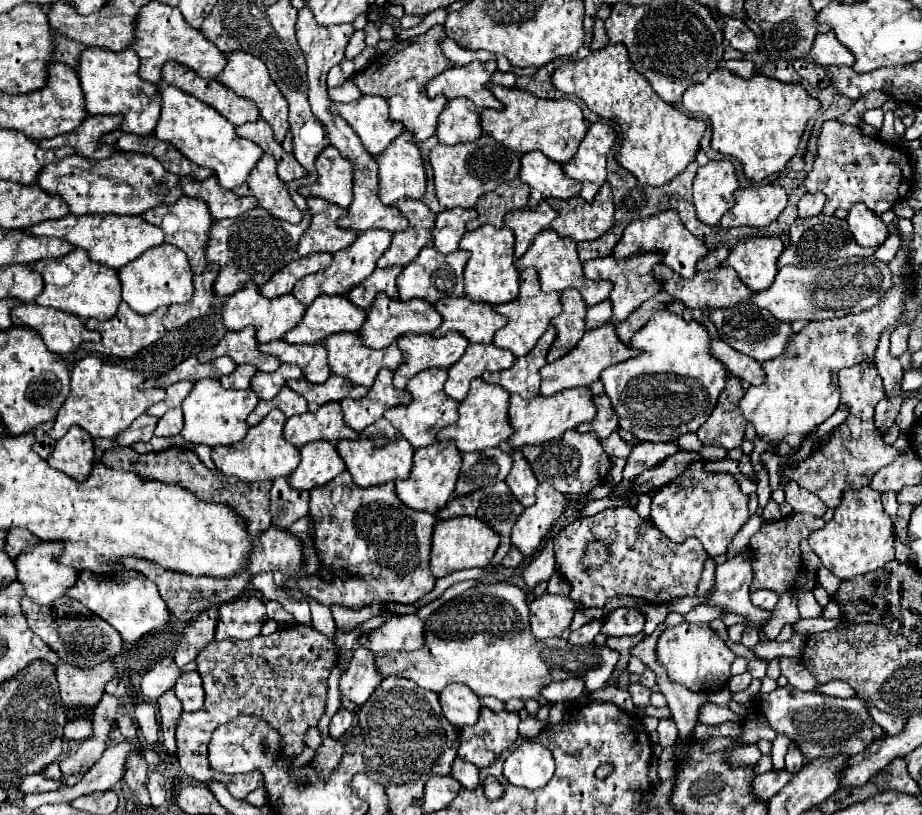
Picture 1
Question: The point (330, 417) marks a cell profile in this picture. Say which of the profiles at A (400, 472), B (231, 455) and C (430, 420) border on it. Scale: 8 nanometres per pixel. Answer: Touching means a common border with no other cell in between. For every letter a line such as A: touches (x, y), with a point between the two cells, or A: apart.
A: touches (348, 439)
B: touches (285, 438)
C: apart

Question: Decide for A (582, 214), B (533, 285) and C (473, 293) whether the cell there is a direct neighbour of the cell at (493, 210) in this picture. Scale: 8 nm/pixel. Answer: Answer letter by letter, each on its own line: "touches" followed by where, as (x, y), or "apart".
A: apart
B: apart
C: touches (485, 224)

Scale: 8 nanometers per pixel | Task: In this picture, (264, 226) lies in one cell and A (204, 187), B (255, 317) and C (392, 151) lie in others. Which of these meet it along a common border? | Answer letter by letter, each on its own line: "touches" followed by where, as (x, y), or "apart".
A: touches (236, 216)
B: touches (242, 287)
C: apart

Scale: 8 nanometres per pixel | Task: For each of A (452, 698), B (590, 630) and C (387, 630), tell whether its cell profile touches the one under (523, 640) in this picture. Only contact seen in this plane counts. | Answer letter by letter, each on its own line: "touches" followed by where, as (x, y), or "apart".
A: touches (462, 684)
B: touches (579, 644)
C: touches (405, 650)

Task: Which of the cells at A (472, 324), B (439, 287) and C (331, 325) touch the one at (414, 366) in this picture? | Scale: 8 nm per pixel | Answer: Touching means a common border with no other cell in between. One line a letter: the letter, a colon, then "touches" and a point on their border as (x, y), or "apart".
A: touches (453, 331)
B: apart
C: apart

